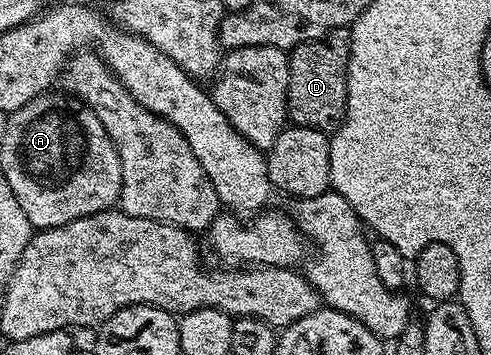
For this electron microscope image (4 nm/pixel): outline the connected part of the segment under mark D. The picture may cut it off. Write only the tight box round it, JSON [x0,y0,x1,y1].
[287,29,349,135]

